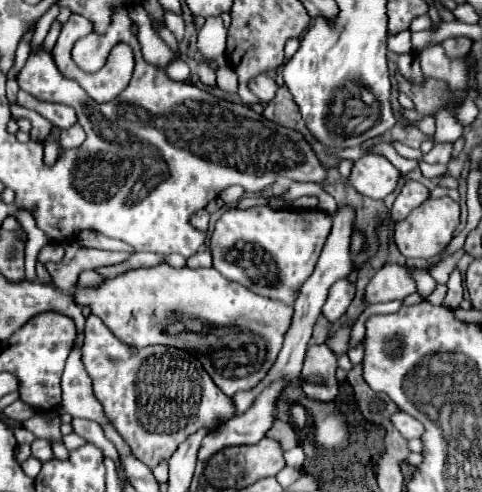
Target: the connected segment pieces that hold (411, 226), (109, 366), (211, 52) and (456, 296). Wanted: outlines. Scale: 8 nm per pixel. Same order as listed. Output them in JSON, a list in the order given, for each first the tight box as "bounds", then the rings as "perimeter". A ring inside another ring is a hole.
[{"bounds":[395,197,459,259],"perimeter":[[[431,197],[395,225],[395,245],[403,257],[425,257],[425,259],[435,257],[451,241],[457,223],[459,223],[459,205],[449,197],[439,199]]]},{"bounds":[83,317,233,467],"perimeter":[[[99,317],[85,319],[83,365],[93,379],[93,393],[103,405],[105,415],[127,441],[137,459],[147,467],[155,467],[191,433],[205,425],[215,425],[233,415],[227,395],[211,381],[197,357],[175,347],[131,349],[123,345]]]},{"bounds":[197,17,230,67],"perimeter":[[[211,17],[199,31],[197,39],[199,51],[207,61],[214,60],[218,67],[230,67],[227,51],[227,29],[223,27],[221,17]]]},{"bounds":[442,268,463,310],"perimeter":[[[455,268],[450,274],[446,285],[448,290],[447,295],[443,300],[442,306],[452,310],[456,309],[463,300],[462,277],[457,268]]]}]

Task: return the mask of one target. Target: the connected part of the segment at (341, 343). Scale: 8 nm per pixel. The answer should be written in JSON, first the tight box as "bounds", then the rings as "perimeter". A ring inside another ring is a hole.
{"bounds":[327,329,349,353],"perimeter":[[[339,329],[331,339],[327,339],[327,345],[337,353],[347,353],[347,341],[349,341],[349,329]]]}

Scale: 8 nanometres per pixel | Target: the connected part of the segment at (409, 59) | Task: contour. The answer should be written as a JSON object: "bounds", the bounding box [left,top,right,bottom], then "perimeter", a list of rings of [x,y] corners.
{"bounds":[389,51,423,81],"perimeter":[[[389,51],[389,59],[397,63],[399,71],[405,73],[405,77],[417,79],[417,81],[423,79],[423,73],[421,73],[421,69],[419,69],[419,61],[415,61],[415,53],[413,53],[413,51],[411,51],[411,53],[405,53],[405,55],[395,55],[395,53]]]}

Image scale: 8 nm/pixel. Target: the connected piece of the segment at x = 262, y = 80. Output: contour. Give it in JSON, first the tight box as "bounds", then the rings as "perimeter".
{"bounds":[249,73,277,103],"perimeter":[[[261,73],[257,75],[257,79],[249,81],[249,89],[259,97],[261,103],[269,103],[277,91],[277,83],[269,73]]]}

